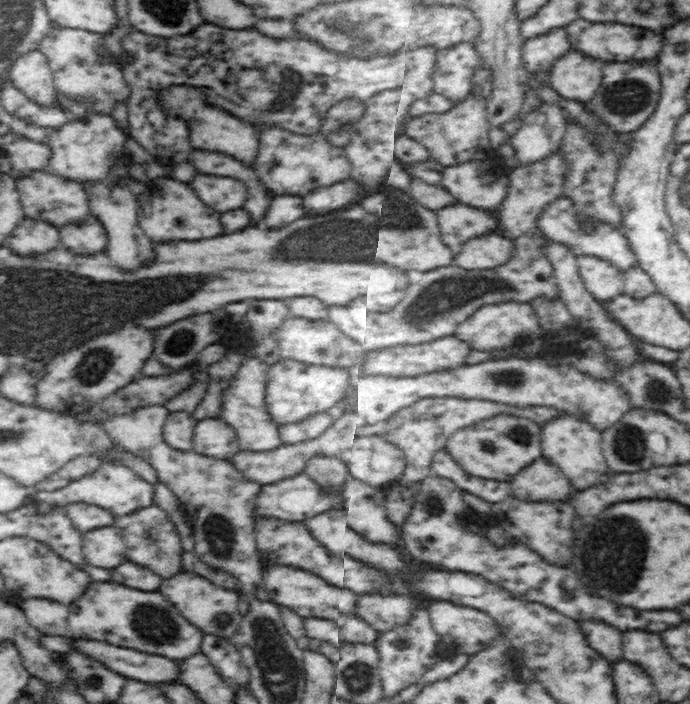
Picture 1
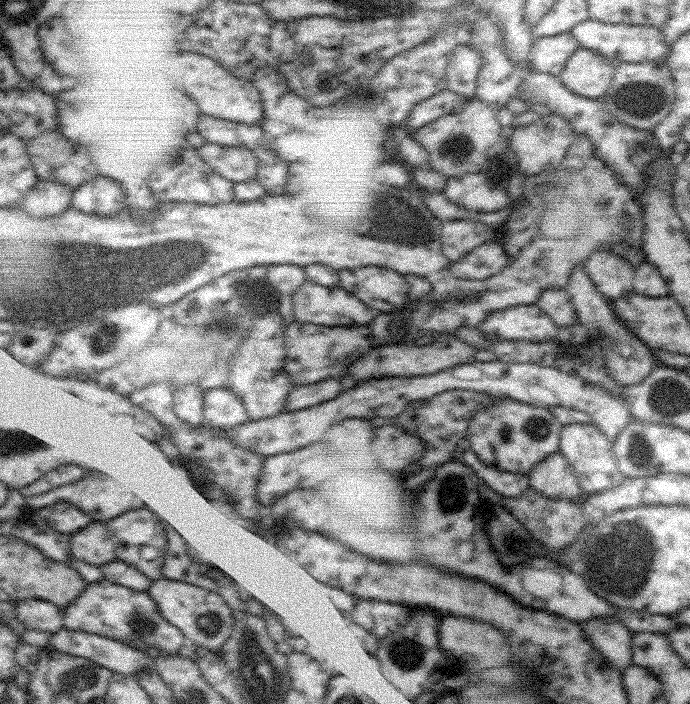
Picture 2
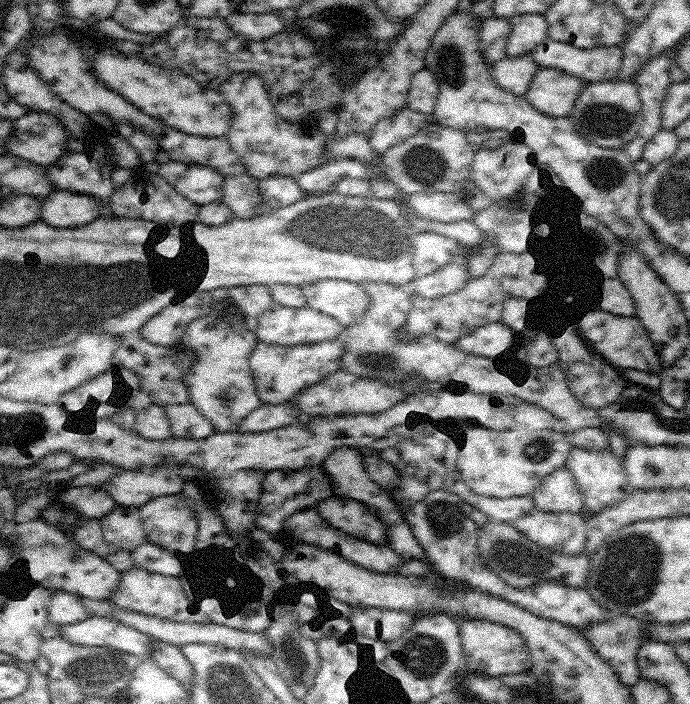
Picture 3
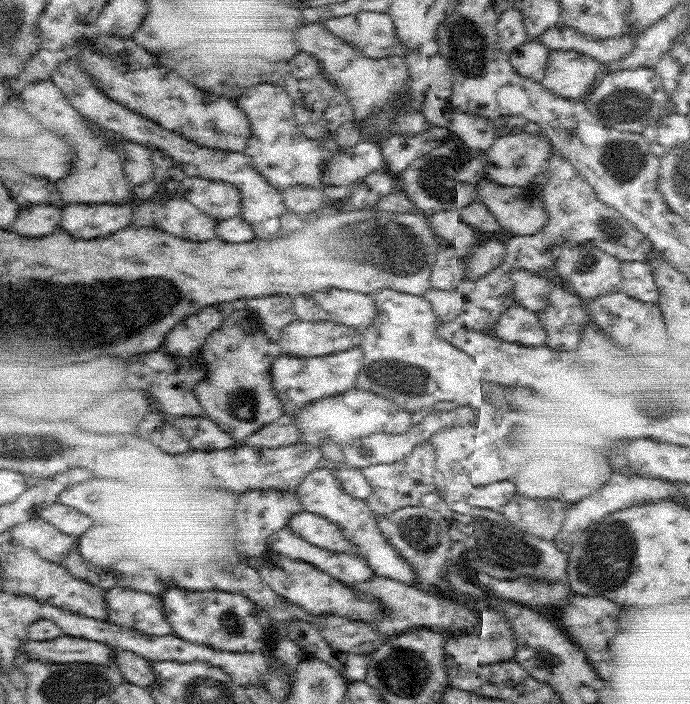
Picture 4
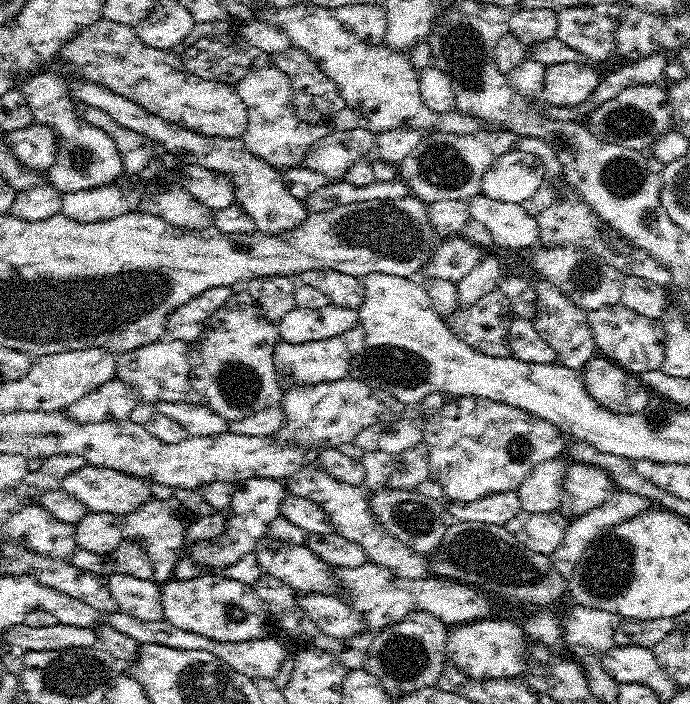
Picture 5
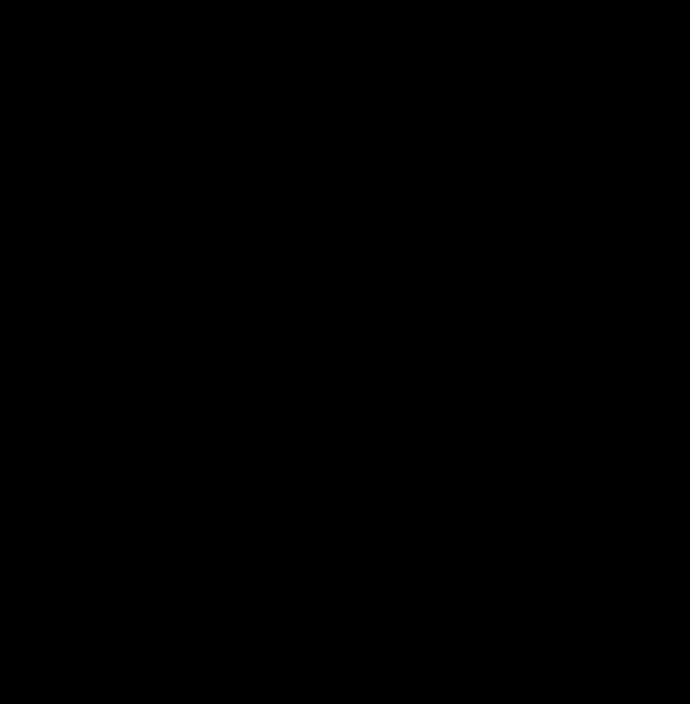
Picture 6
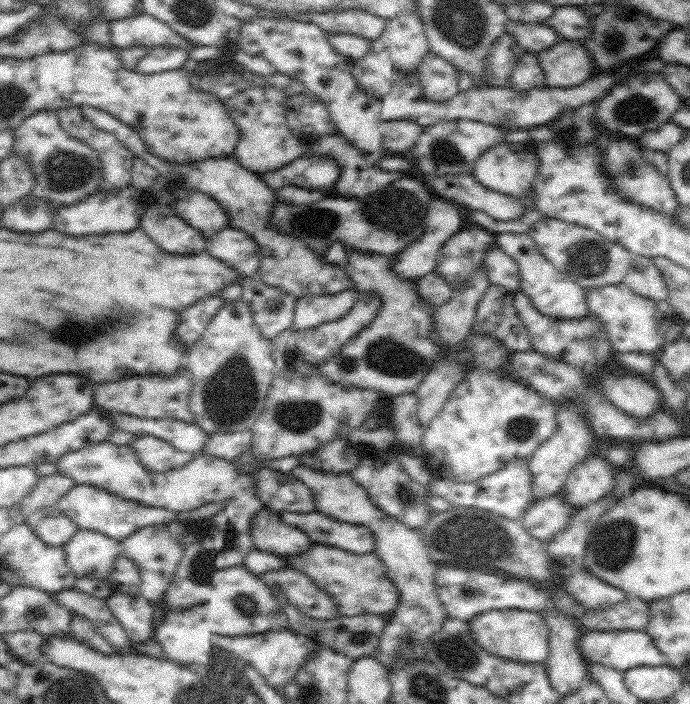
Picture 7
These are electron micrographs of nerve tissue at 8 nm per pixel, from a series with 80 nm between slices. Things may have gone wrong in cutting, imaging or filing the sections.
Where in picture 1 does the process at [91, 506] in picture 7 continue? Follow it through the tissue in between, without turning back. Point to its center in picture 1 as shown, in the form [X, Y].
[114, 488]

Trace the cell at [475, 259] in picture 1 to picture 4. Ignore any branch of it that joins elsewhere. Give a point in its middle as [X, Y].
[446, 306]

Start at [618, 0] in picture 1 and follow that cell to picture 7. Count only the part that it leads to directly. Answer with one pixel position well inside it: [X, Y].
[573, 23]

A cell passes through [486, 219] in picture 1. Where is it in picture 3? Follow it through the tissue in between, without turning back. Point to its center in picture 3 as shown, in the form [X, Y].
[431, 252]

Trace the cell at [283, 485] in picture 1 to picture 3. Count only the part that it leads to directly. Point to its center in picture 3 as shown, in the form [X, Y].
[285, 491]

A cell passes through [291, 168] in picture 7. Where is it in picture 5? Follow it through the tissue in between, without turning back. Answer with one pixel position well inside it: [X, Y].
[335, 154]

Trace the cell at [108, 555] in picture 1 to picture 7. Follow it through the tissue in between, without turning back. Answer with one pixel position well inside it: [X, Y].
[90, 555]

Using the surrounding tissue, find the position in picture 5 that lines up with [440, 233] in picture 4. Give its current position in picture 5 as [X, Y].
[439, 218]

